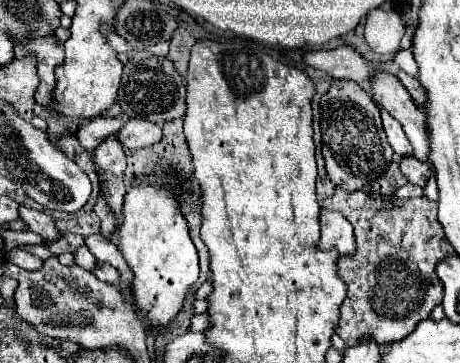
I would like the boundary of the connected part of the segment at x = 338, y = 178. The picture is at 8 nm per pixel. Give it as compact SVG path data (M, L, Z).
M336 80L328 94L320 100L320 112L322 156L326 162L328 178L346 192L364 190L376 178L380 178L394 160L394 150L386 140L378 106L358 84L350 80Z

